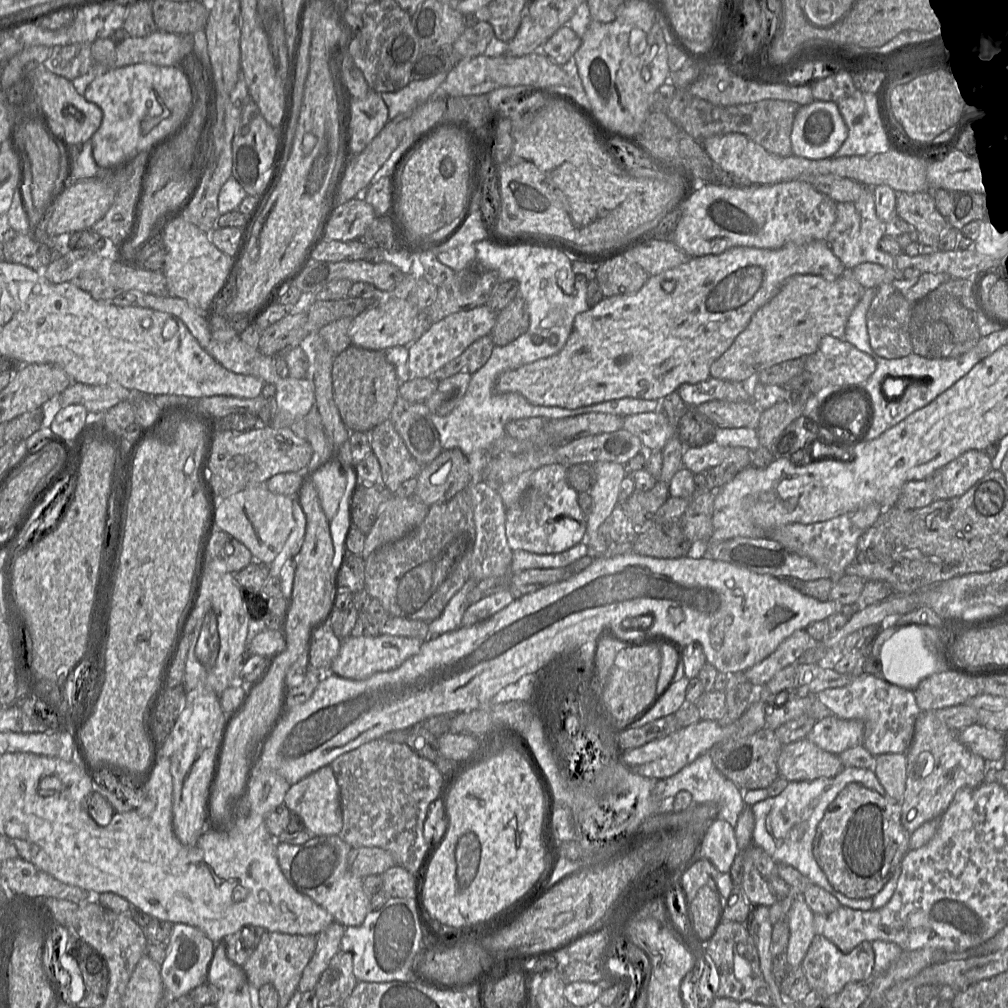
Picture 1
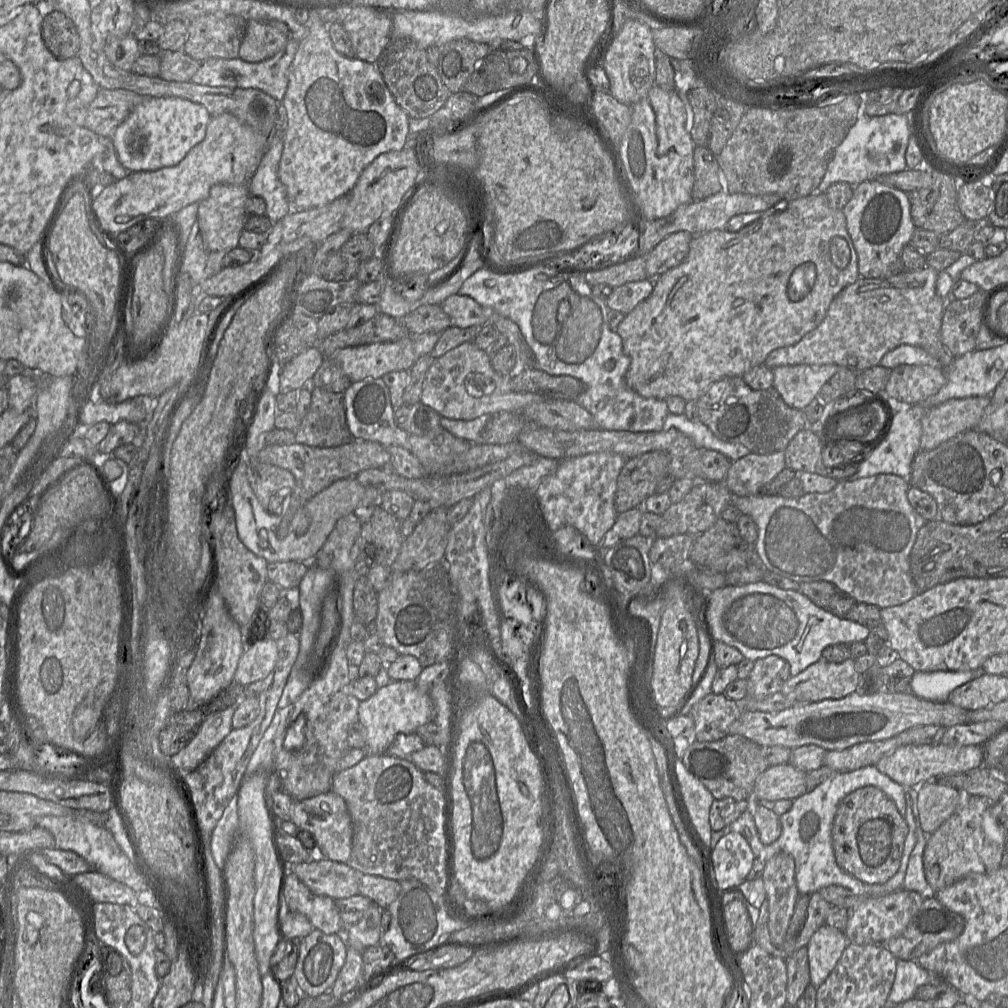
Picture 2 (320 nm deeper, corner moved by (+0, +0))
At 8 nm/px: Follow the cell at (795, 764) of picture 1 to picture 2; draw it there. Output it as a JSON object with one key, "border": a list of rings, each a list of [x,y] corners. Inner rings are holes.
{"border":[[[782,763],[769,766],[758,776],[753,797],[759,803],[774,803],[781,799],[794,800],[806,792],[806,772],[790,763]]]}

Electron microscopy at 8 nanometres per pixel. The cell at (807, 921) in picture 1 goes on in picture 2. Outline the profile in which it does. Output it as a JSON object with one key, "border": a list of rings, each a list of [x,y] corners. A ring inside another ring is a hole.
{"border":[[[826,924],[815,931],[806,945],[812,986],[817,989],[827,979],[848,944],[843,932]]]}

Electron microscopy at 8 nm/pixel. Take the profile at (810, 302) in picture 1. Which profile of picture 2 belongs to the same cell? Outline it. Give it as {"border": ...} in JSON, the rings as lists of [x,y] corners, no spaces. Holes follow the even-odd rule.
{"border":[[[924,267],[887,278],[860,277],[832,301],[823,321],[797,343],[773,350],[764,365],[774,369],[786,365],[838,365],[861,372],[880,364],[883,356],[900,345],[917,346],[947,369],[954,356],[941,341],[946,300],[936,292],[938,271]]]}

